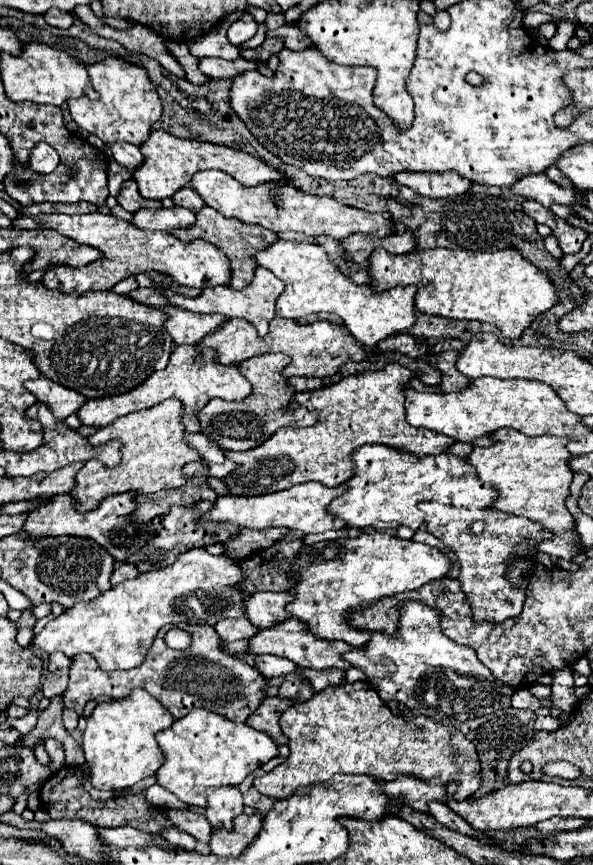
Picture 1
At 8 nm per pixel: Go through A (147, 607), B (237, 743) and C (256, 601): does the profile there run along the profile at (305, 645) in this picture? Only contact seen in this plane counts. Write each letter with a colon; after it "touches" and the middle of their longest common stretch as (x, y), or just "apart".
A: apart
B: apart
C: touches (273, 623)

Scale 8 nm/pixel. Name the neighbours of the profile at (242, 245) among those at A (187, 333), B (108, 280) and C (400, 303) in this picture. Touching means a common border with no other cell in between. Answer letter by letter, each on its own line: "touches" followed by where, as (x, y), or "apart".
A: apart
B: touches (212, 245)
C: touches (261, 248)

